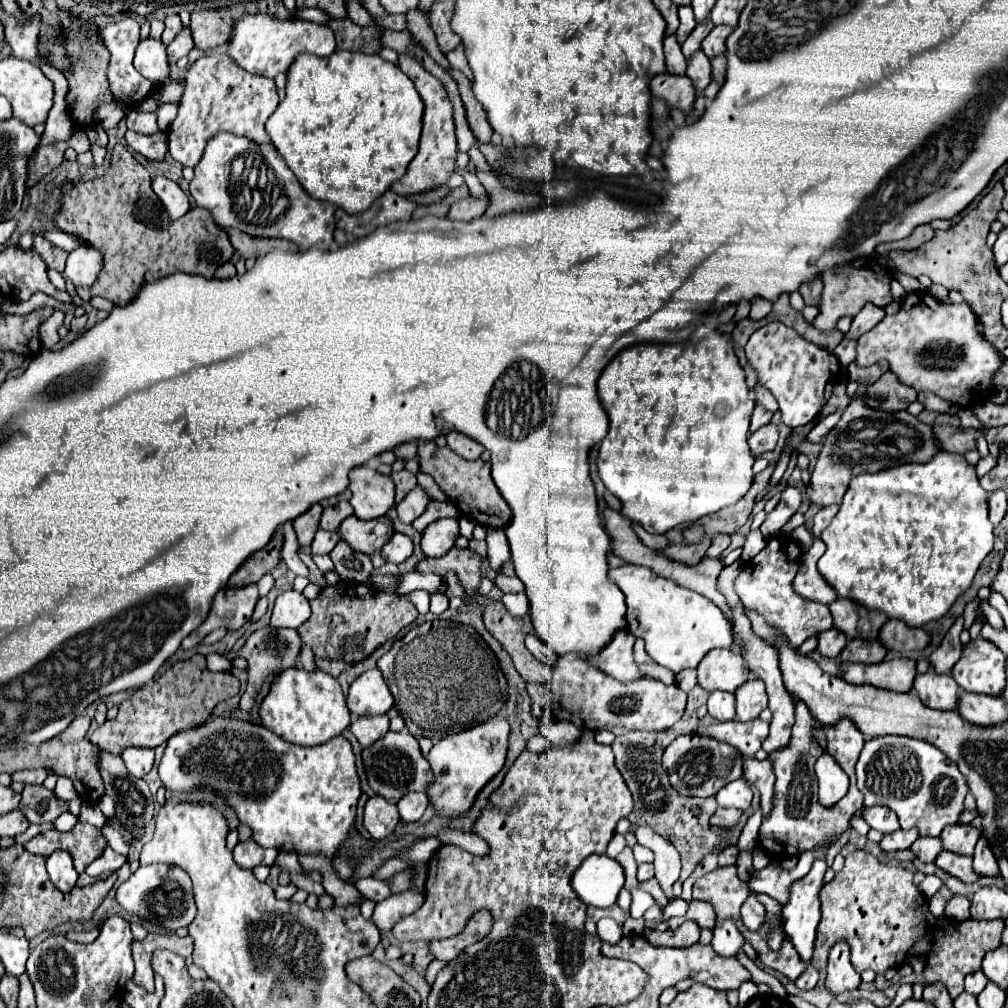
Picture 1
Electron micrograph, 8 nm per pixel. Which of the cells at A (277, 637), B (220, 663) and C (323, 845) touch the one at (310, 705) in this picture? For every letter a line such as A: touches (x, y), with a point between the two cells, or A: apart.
A: touches (285, 669)
B: apart
C: touches (294, 742)

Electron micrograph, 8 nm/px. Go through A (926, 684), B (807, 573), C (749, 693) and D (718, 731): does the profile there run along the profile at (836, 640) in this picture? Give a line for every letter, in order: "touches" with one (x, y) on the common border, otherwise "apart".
A: apart
B: apart
C: apart
D: apart

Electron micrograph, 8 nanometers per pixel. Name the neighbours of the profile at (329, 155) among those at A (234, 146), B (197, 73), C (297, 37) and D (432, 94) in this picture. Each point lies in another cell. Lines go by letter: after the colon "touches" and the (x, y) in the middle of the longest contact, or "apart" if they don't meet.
A: touches (299, 181)
B: touches (265, 123)
C: touches (311, 54)
D: touches (422, 118)

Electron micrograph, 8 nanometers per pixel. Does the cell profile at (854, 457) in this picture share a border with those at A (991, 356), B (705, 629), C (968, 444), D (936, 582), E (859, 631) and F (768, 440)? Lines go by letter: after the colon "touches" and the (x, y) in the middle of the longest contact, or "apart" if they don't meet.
A: touches (874, 364)
B: apart
C: touches (936, 439)
D: touches (886, 469)
E: apart
F: apart

